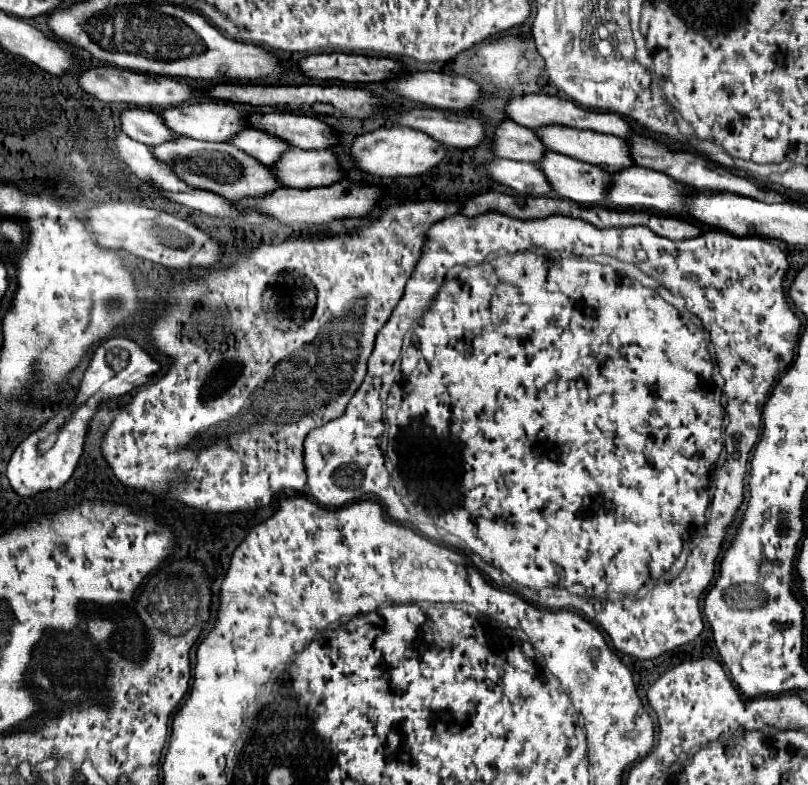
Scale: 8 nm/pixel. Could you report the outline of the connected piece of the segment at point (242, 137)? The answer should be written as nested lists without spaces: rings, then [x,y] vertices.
[[[248,127],[248,131],[242,131],[240,135],[236,135],[236,139],[232,139],[232,145],[240,147],[242,151],[248,151],[252,157],[256,157],[268,165],[276,165],[276,161],[288,149],[292,149],[292,145],[288,145],[286,141],[274,139],[274,135],[260,131],[260,129],[252,129],[252,127]]]

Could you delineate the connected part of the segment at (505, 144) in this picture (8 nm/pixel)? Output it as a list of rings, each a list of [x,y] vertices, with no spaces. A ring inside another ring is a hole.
[[[504,121],[496,129],[496,143],[494,153],[496,157],[508,157],[518,161],[532,161],[538,163],[546,155],[546,145],[536,135],[534,129],[520,127],[514,121]]]

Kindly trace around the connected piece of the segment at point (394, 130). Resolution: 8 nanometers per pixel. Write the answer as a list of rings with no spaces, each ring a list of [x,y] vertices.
[[[382,127],[372,133],[356,137],[352,145],[352,155],[356,159],[358,169],[376,177],[394,179],[394,177],[414,177],[426,173],[448,155],[448,147],[432,139],[424,131],[416,131],[412,127]]]

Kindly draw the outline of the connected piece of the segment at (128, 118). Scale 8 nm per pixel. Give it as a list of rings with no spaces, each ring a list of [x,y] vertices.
[[[126,109],[122,111],[122,131],[146,145],[162,145],[176,139],[178,135],[168,129],[164,119],[148,109]]]

